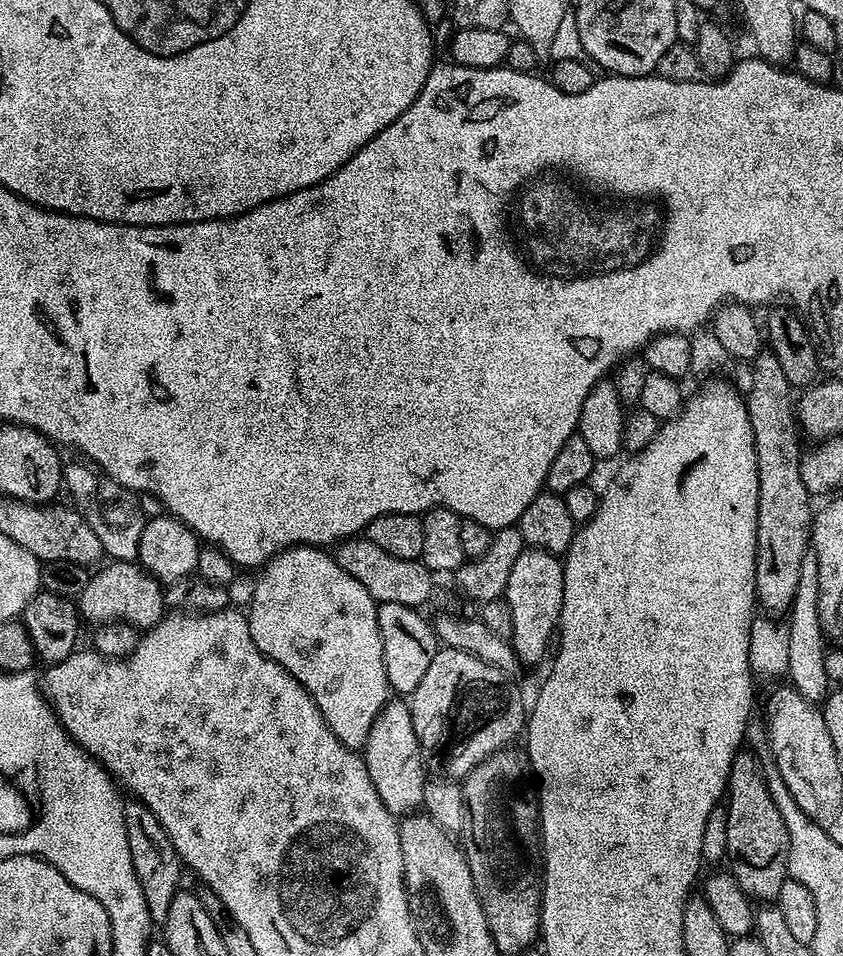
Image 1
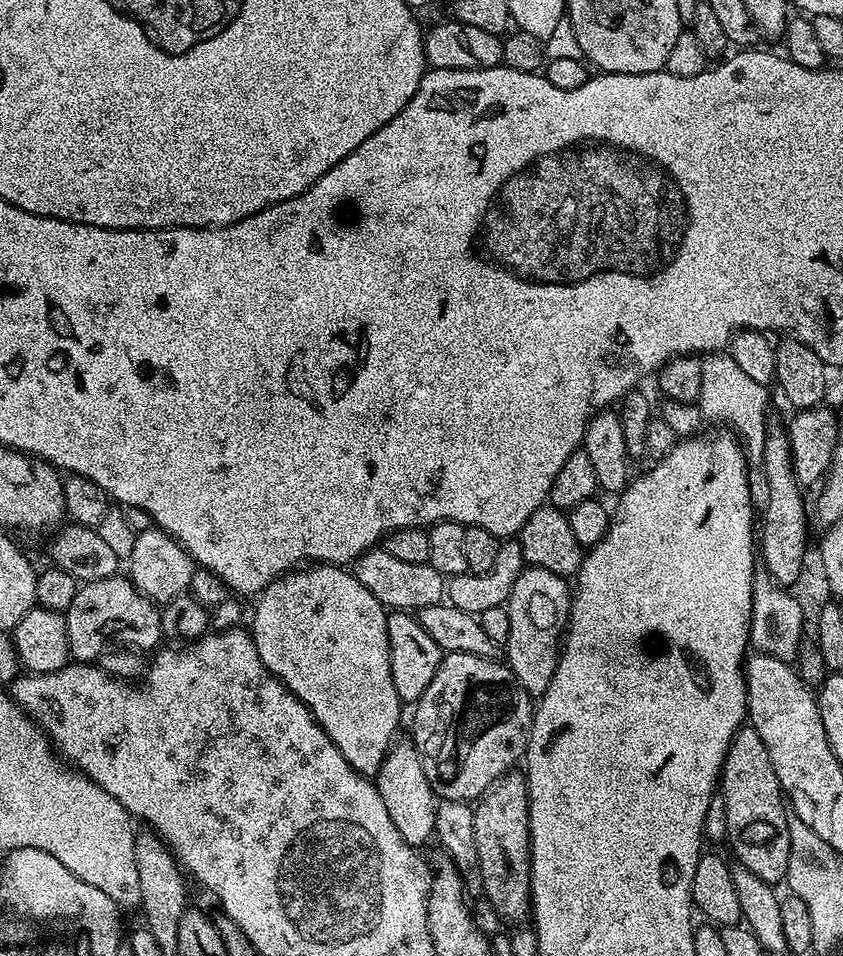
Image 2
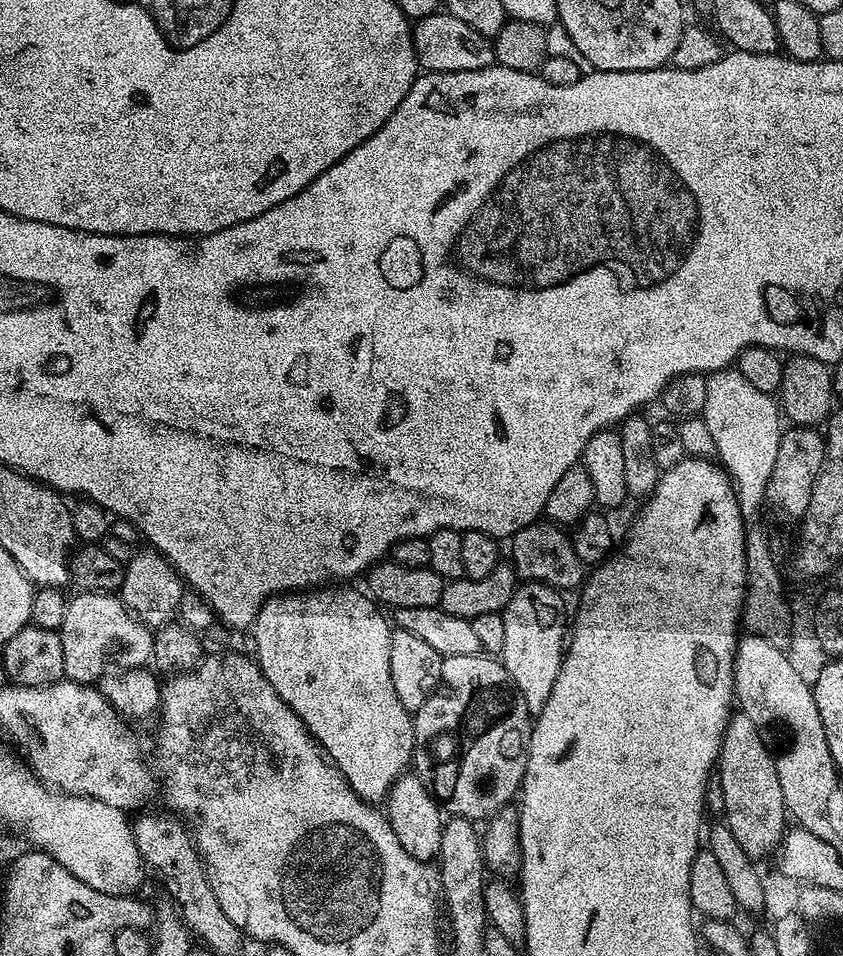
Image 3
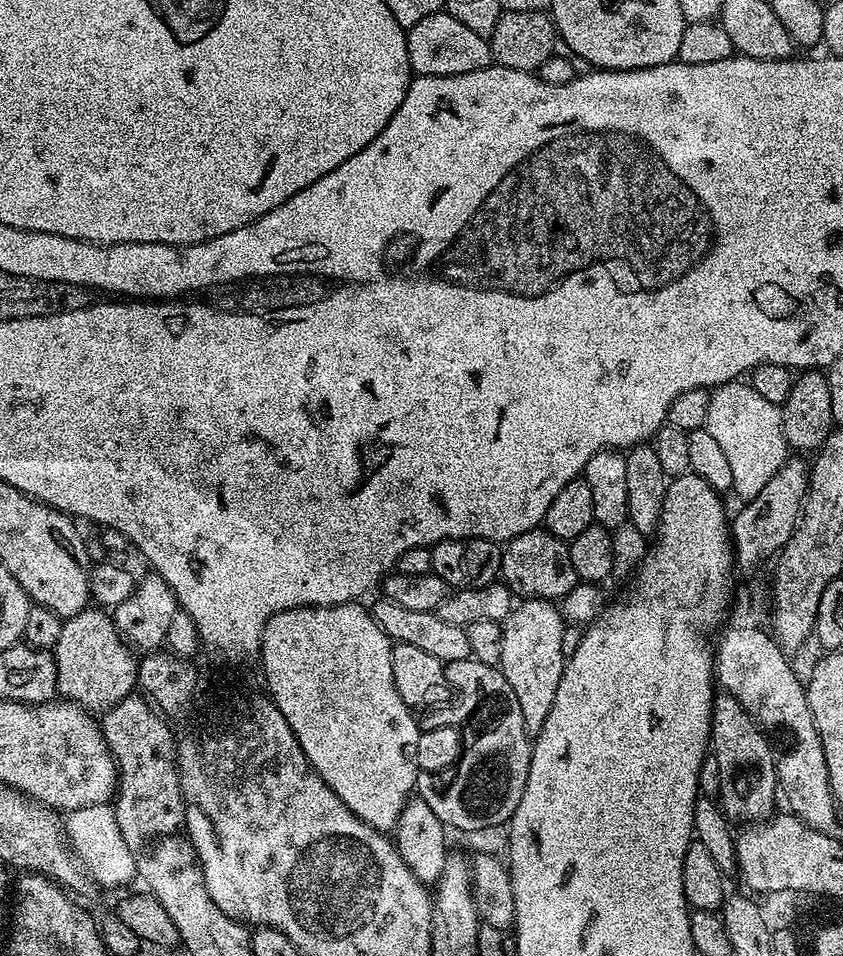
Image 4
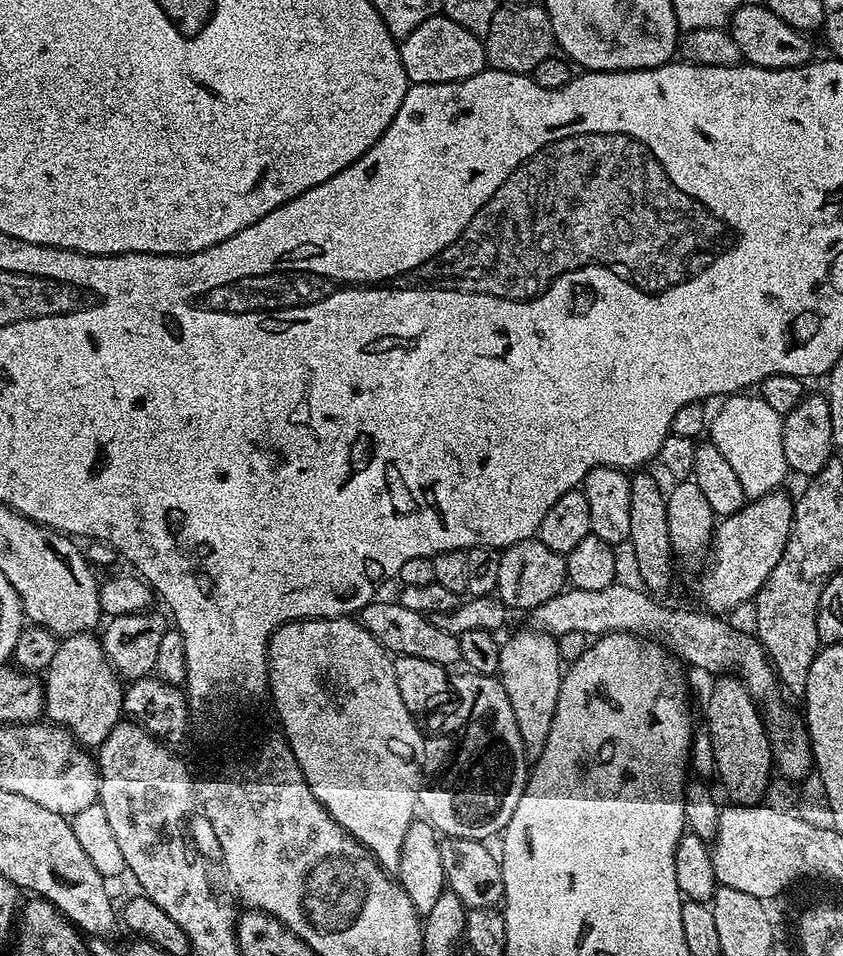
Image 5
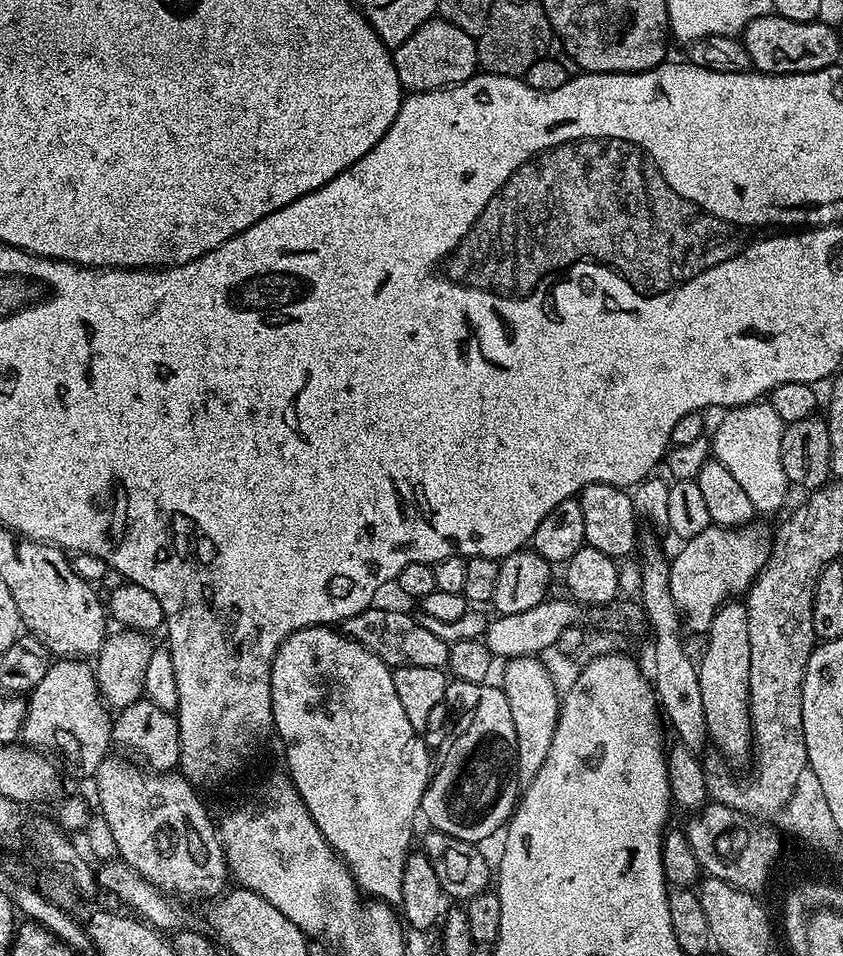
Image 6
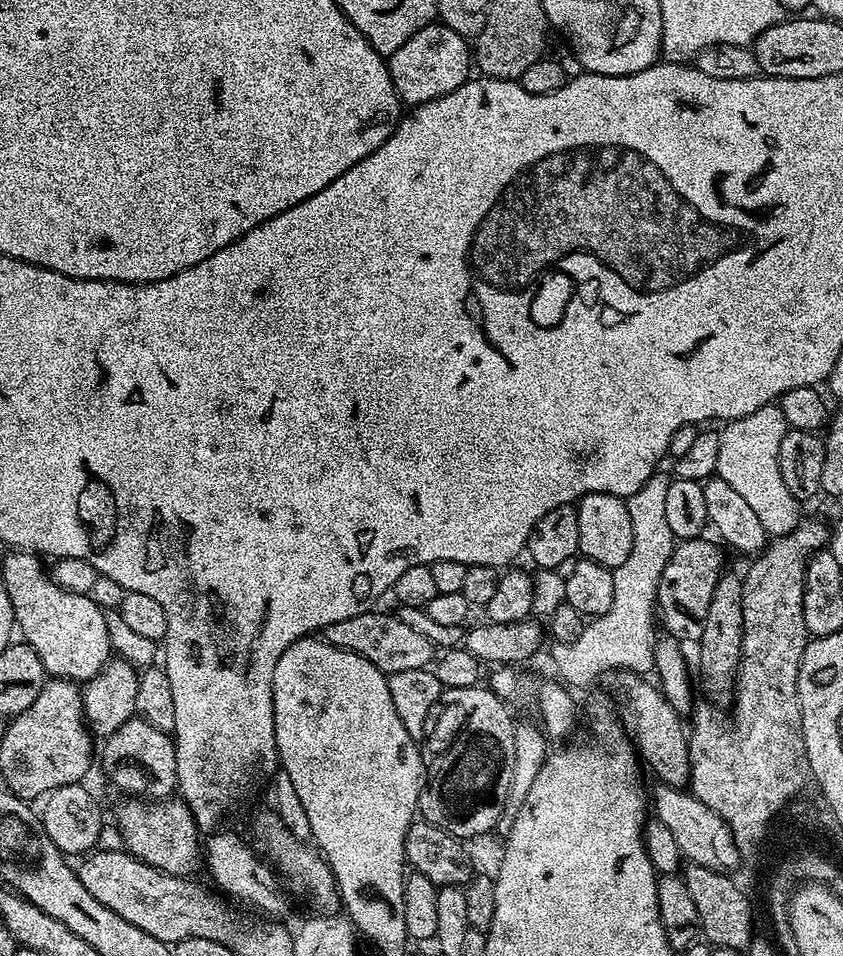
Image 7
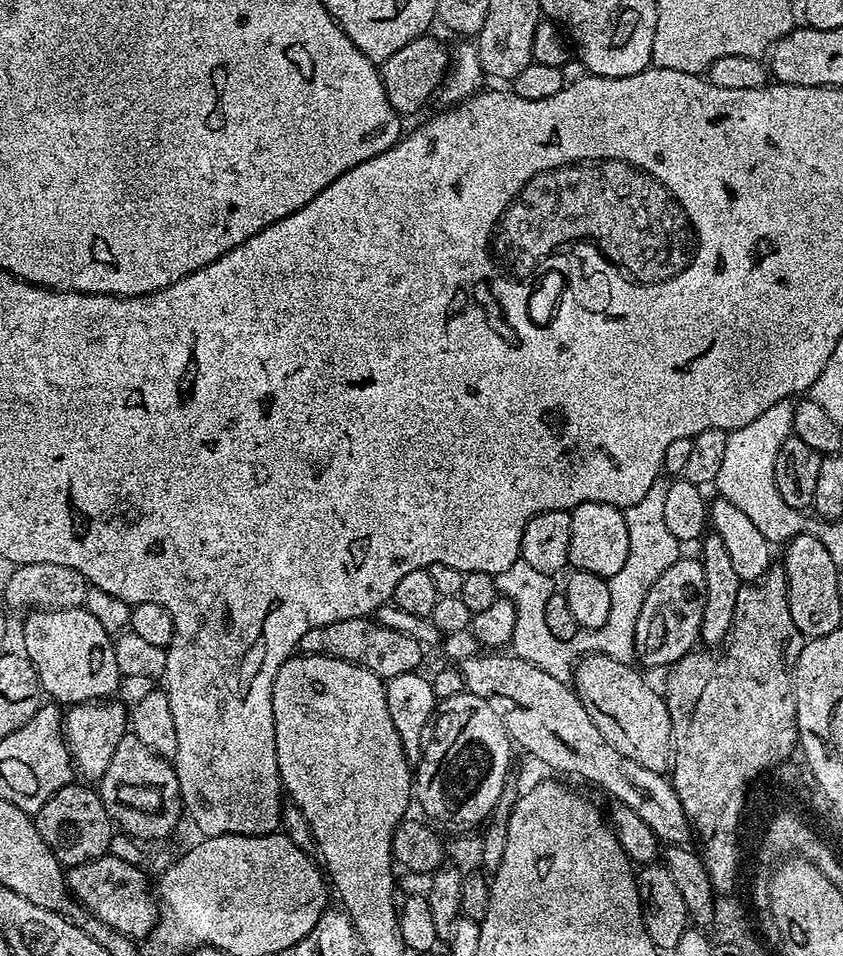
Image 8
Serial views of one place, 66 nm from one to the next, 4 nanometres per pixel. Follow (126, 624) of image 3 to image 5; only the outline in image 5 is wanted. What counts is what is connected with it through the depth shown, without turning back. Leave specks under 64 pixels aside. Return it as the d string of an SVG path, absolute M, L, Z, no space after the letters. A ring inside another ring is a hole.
M76 632L72 636L60 640L58 650L54 650L54 658L50 666L43 673L44 711L43 715L51 723L67 728L85 749L96 750L102 741L114 730L114 726L121 723L124 711L124 689L121 677L112 671L112 663L104 652L104 646L99 635L92 632Z

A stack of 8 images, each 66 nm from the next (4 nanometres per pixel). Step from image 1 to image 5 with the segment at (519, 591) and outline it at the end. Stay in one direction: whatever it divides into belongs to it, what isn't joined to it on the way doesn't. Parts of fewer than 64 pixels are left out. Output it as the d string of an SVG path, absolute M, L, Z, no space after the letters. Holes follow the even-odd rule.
M528 626L525 632L516 632L508 641L500 644L498 679L510 698L514 719L518 722L518 734L522 734L524 754L535 758L542 754L546 738L550 734L550 722L554 722L554 706L558 702L562 664L557 637Z

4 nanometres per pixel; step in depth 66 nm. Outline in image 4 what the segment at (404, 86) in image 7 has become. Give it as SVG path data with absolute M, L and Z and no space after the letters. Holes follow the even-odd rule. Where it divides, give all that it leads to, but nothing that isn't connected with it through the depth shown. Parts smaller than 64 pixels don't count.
M447 10L422 18L407 29L410 66L416 76L457 76L493 67L492 45L482 34L474 34Z

